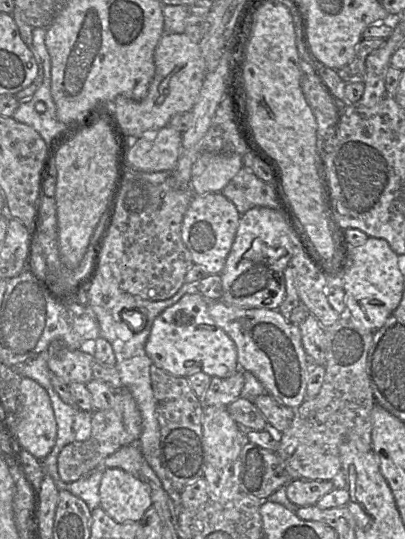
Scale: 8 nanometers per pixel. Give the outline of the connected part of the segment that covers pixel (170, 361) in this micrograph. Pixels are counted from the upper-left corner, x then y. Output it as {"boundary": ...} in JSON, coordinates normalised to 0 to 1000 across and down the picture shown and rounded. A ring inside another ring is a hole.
{"boundary":[[[494,544],[459,545],[385,588],[358,638],[358,653],[383,681],[435,699],[506,692],[556,701],[593,688],[583,642],[521,590],[514,555]]]}

